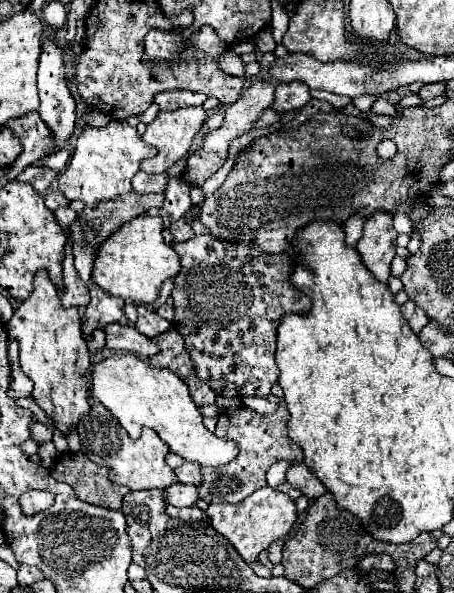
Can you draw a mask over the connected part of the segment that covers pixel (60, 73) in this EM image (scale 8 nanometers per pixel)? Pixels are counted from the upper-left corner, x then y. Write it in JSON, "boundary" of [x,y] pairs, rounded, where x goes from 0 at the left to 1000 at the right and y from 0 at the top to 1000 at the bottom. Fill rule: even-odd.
{"boundary":[[[110,57],[106,67],[97,71],[97,88],[88,94],[88,115],[84,115],[84,155],[88,155],[84,192],[115,223],[110,260],[132,256],[141,250],[150,233],[163,226],[163,202],[167,202],[167,172],[141,135],[141,101],[137,98],[141,98],[141,88],[132,78],[123,78],[119,57]]]}

